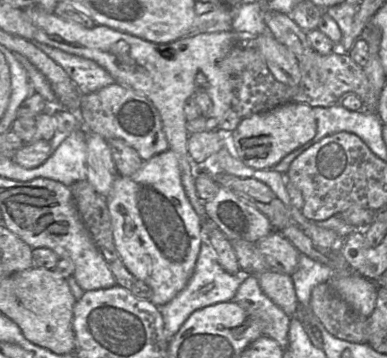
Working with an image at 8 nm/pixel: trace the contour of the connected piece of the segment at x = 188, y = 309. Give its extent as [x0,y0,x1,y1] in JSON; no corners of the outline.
[158,241,242,342]

